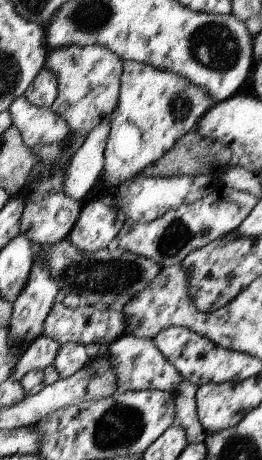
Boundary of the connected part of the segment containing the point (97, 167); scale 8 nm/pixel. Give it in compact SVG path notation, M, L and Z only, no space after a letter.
M112 118L110 121L105 120L88 133L86 140L70 160L63 192L76 202L84 203L86 194L102 178L111 120Z

